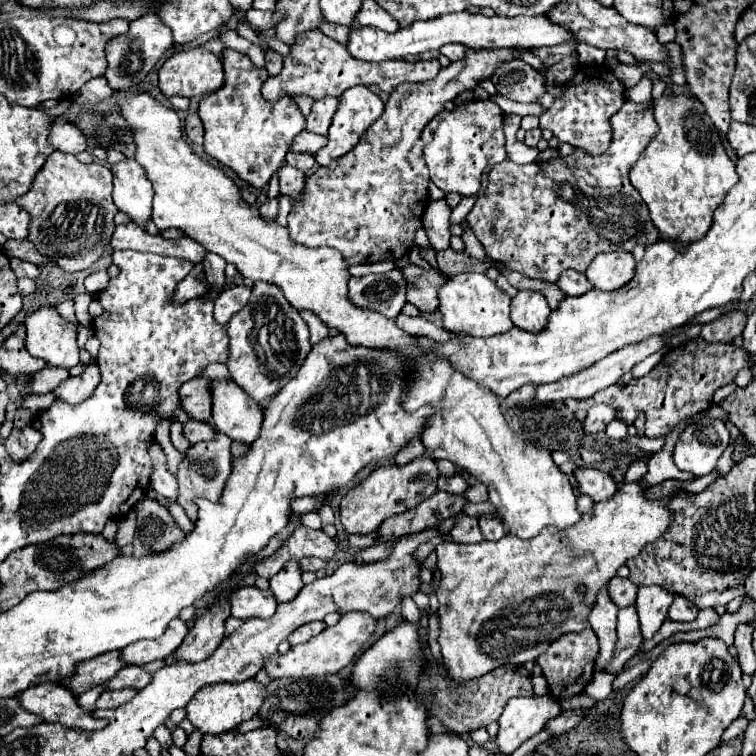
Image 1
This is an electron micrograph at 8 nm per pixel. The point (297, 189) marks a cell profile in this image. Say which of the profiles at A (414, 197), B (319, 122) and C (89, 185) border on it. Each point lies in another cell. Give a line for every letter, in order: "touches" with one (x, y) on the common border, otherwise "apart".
A: touches (303, 192)
B: apart
C: apart

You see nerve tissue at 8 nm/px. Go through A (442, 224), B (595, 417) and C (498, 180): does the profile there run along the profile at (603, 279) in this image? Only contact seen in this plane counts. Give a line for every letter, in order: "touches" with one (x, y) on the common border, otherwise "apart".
A: apart
B: apart
C: touches (605, 252)

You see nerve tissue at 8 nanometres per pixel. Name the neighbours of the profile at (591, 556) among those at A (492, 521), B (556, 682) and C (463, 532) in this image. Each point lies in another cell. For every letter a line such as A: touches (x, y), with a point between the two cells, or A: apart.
A: touches (495, 540)
B: touches (558, 638)
C: touches (464, 543)

